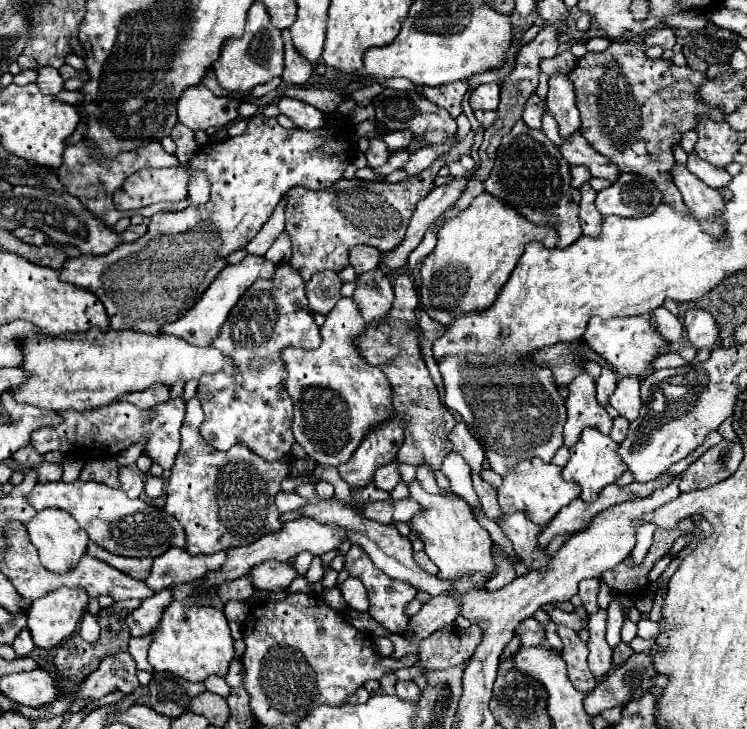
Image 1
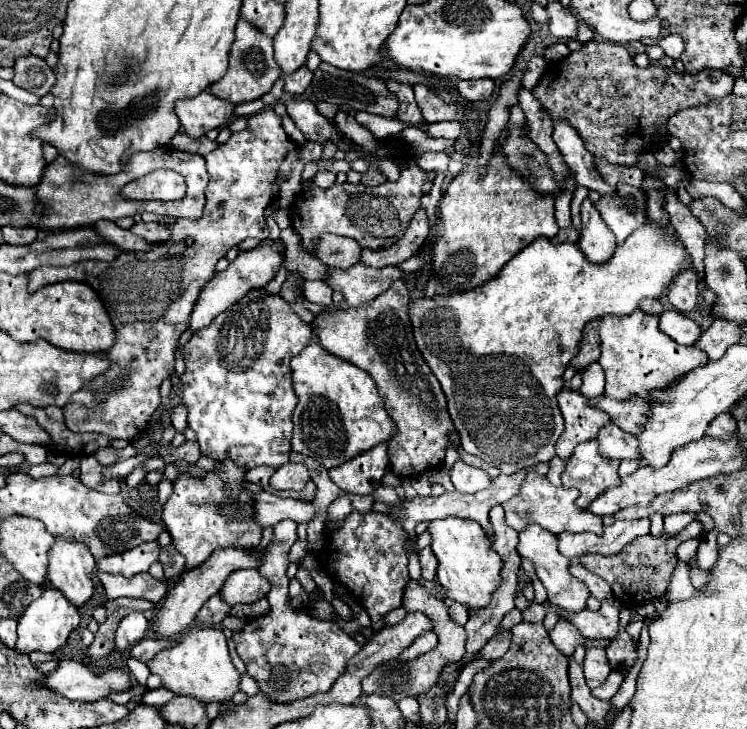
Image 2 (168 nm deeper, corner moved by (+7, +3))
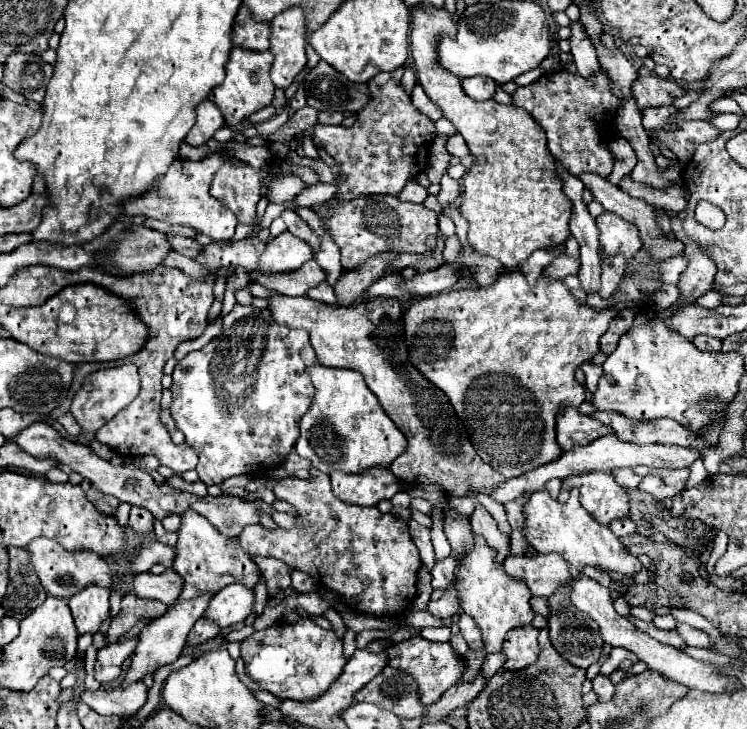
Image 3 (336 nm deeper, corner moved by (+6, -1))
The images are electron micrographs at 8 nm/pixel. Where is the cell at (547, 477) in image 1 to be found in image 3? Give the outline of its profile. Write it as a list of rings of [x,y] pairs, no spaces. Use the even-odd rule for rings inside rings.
[[[536,491],[524,503],[522,513],[526,517],[522,531],[524,531],[526,541],[534,547],[534,551],[538,551],[538,553],[556,551],[556,553],[564,555],[564,559],[568,559],[568,563],[570,563],[572,575],[578,575],[584,565],[594,565],[594,567],[602,567],[608,571],[618,571],[628,577],[634,577],[642,569],[640,561],[626,551],[626,547],[608,529],[608,525],[598,523],[580,505],[578,491],[572,491],[572,497],[566,503],[552,499],[548,491]]]

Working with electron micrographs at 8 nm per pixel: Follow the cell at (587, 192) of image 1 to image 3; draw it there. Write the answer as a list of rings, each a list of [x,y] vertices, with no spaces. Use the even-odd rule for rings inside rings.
[[[600,251],[600,261],[602,261],[602,277],[600,277],[598,295],[602,299],[608,299],[616,291],[618,283],[622,281],[622,271],[626,267],[626,259],[622,255],[610,257],[604,251]]]

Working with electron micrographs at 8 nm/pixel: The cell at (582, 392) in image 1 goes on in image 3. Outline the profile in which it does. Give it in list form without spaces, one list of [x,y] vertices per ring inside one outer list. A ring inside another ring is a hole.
[[[564,407],[556,417],[558,445],[566,451],[574,445],[588,445],[594,439],[608,435],[610,427],[598,423],[590,415],[582,415],[576,407]]]

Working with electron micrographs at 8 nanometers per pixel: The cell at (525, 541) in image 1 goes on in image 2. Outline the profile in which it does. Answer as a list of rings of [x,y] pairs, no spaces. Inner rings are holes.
[[[529,525],[523,533],[519,533],[517,551],[521,557],[527,557],[535,563],[535,573],[543,581],[543,585],[549,593],[549,601],[553,605],[557,605],[565,611],[571,611],[571,613],[579,613],[579,611],[587,609],[587,599],[591,597],[591,591],[581,579],[577,579],[569,573],[569,559],[557,551],[557,537],[553,533],[541,529],[537,525]]]

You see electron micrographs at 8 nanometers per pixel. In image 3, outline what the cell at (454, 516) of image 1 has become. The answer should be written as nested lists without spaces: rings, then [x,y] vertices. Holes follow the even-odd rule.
[[[474,533],[474,545],[462,557],[456,559],[456,575],[454,589],[458,591],[460,607],[466,615],[470,615],[482,631],[486,651],[496,653],[502,649],[502,641],[512,627],[520,627],[532,621],[534,611],[530,607],[530,589],[524,581],[510,577],[504,571],[502,563],[496,563],[496,551],[482,539],[482,535]]]

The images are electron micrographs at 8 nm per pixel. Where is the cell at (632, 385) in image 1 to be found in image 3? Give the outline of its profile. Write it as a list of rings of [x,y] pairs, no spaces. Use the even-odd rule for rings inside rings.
[[[594,411],[594,419],[614,429],[618,439],[628,443],[664,443],[664,445],[682,445],[682,447],[708,447],[698,435],[690,435],[680,423],[672,419],[656,419],[656,421],[636,421],[616,411]]]

